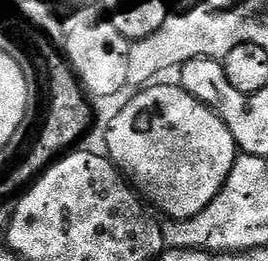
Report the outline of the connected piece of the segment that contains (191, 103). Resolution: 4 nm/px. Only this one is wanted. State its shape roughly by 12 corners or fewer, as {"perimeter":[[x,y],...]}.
{"perimeter":[[182,85],[132,94],[105,151],[168,220],[226,185],[235,138]]}

